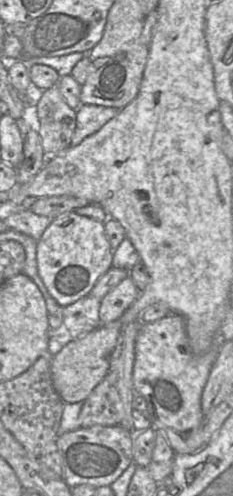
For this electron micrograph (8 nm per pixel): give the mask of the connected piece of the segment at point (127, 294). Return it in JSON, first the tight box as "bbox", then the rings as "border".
{"bbox":[99,277,140,324],"border":[[[130,277],[123,279],[101,300],[99,310],[101,324],[118,320],[139,294],[140,291]]]}

